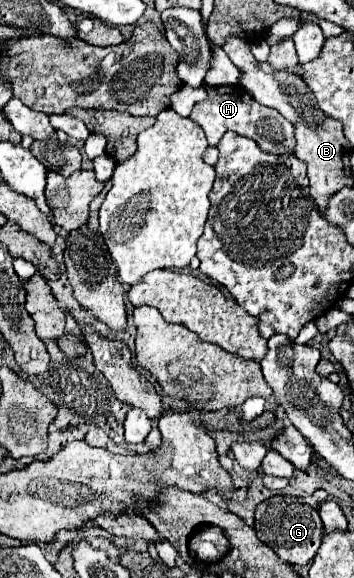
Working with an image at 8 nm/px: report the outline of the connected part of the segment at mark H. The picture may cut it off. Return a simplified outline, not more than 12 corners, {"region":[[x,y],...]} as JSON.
{"region":[[208,86],[190,114],[208,138],[226,130],[294,156],[294,126],[242,86]]}

